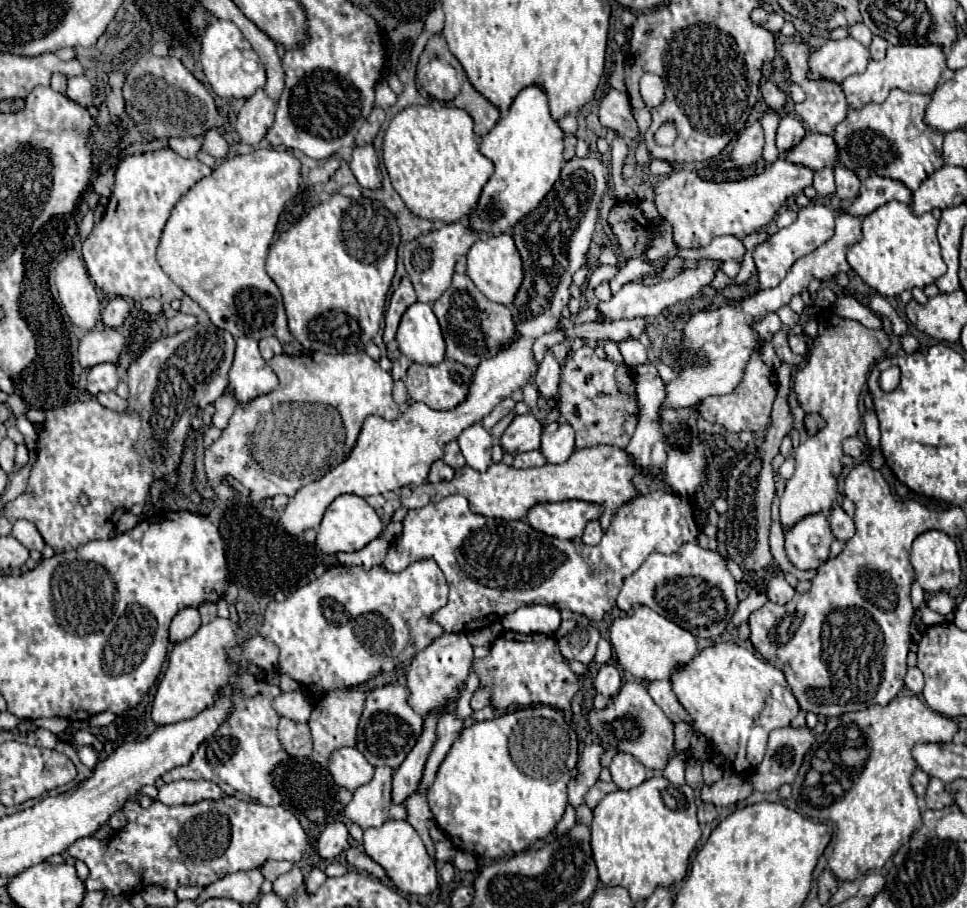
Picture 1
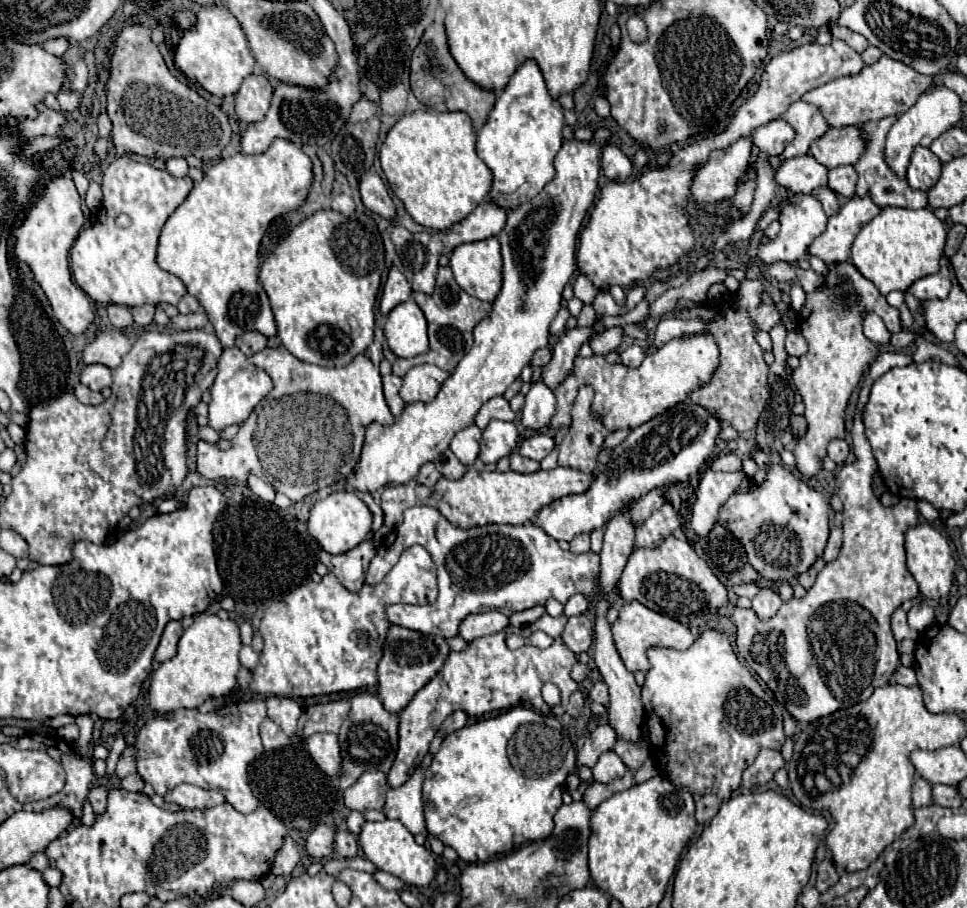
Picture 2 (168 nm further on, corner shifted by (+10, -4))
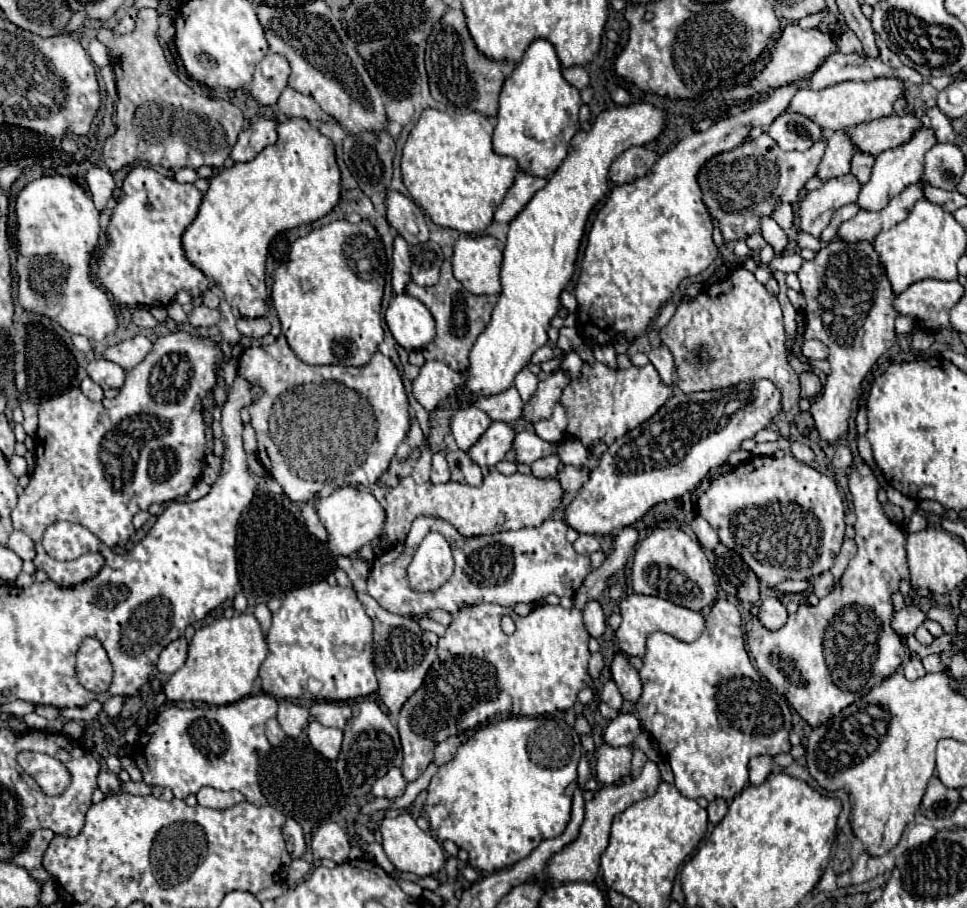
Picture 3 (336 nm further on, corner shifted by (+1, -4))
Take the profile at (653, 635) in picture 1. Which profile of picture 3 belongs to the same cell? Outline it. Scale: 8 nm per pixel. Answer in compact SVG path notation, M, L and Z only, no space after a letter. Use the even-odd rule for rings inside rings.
M629 595L625 599L621 599L619 603L619 609L621 609L621 625L619 629L615 631L617 635L617 643L621 647L621 651L625 651L627 655L631 657L643 657L645 653L645 643L647 643L647 637L655 631L661 631L661 633L669 633L673 637L679 637L679 641L685 641L685 643L691 643L695 641L703 629L705 629L705 619L701 617L701 613L695 613L695 611L689 611L685 607L679 607L671 601L665 601L665 599L659 599L659 597L649 597L649 595Z

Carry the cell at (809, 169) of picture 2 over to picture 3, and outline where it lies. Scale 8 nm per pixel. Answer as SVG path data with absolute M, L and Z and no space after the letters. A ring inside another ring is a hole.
M835 131L827 139L827 149L819 163L817 177L821 181L829 181L831 177L843 177L843 173L849 173L849 161L853 157L853 153L855 153L855 149L849 141L847 131Z

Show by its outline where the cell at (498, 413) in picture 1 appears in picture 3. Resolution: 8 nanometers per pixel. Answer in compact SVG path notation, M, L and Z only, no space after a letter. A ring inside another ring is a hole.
M509 387L507 391L499 393L499 395L491 395L491 397L479 397L473 401L475 407L483 409L483 413L487 413L491 417L491 421L517 421L523 415L523 401L517 393L515 387Z

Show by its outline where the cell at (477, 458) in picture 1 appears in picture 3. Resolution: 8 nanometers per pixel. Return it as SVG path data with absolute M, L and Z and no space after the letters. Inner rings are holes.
M473 405L467 409L459 409L455 413L451 421L451 431L459 449L469 451L479 441L479 437L487 431L489 425L491 425L491 419Z

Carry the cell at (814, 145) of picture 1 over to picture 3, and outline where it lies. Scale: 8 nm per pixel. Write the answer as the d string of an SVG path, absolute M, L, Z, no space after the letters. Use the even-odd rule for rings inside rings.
M911 113L891 115L891 117L855 125L853 129L849 129L849 137L857 151L871 153L873 157L877 157L887 149L903 145L919 127L921 121Z

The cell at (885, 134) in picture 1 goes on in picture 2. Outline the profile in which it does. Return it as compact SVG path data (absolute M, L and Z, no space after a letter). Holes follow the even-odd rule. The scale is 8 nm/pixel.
M918 145L918 149L914 149L912 153L908 175L906 175L906 181L910 183L910 187L926 191L932 185L936 185L936 181L940 179L940 173L942 173L942 161L928 147Z

